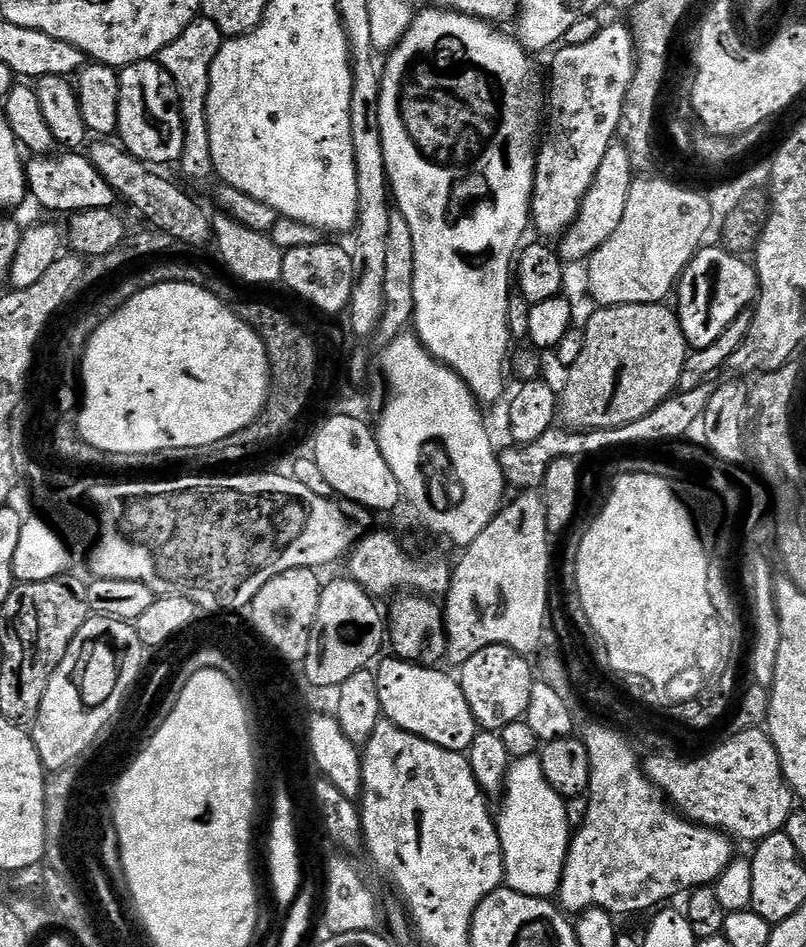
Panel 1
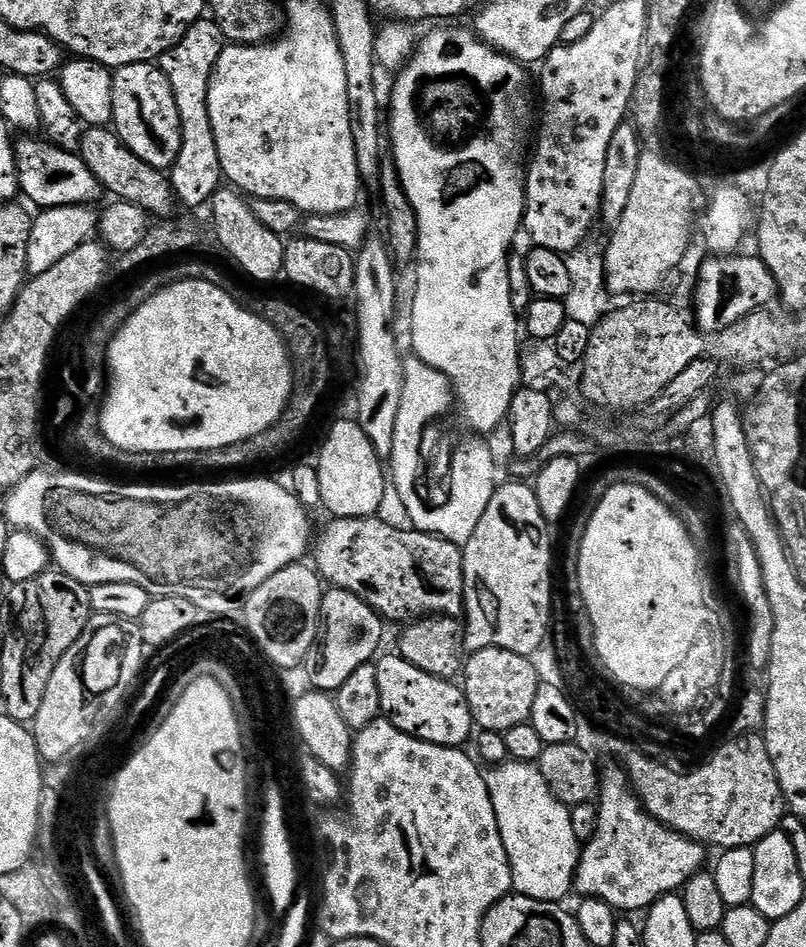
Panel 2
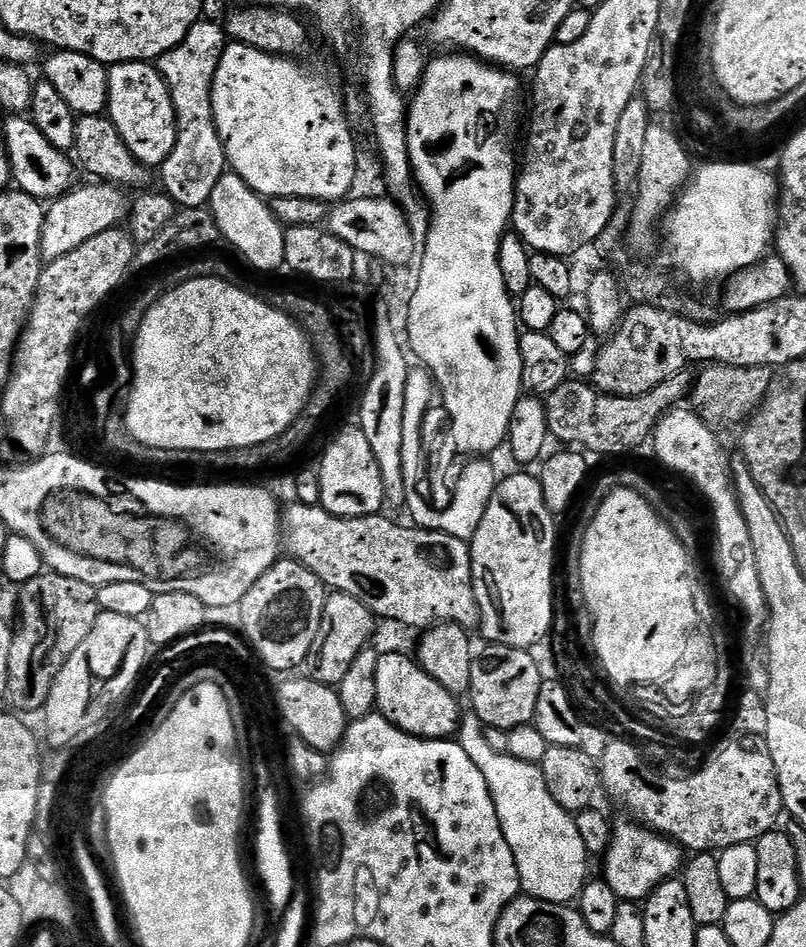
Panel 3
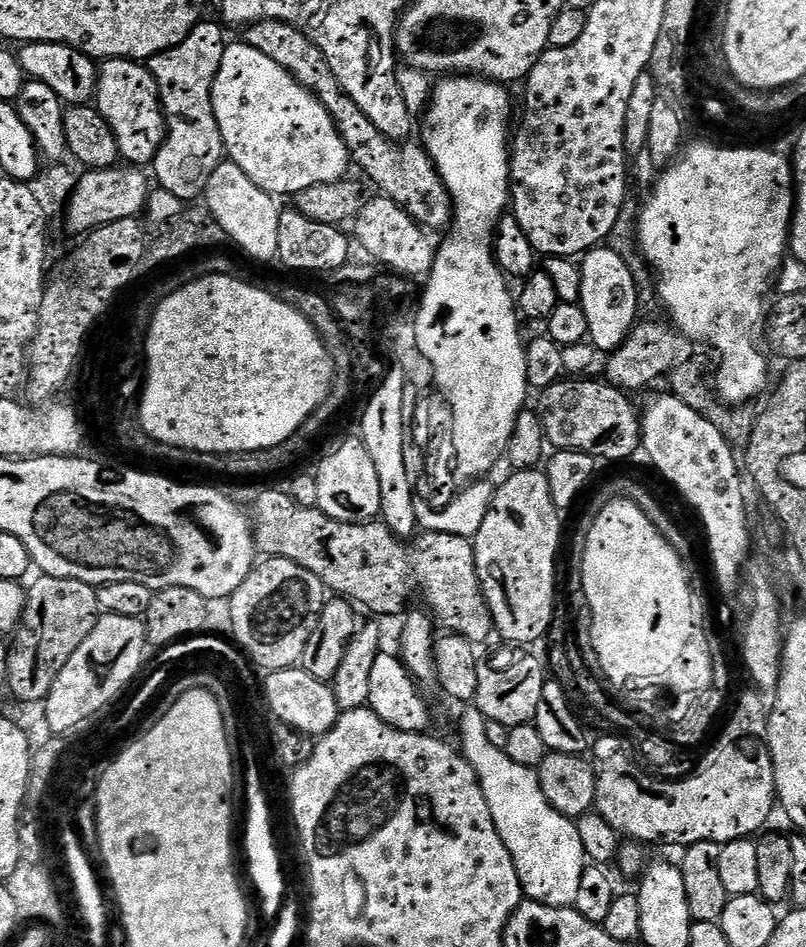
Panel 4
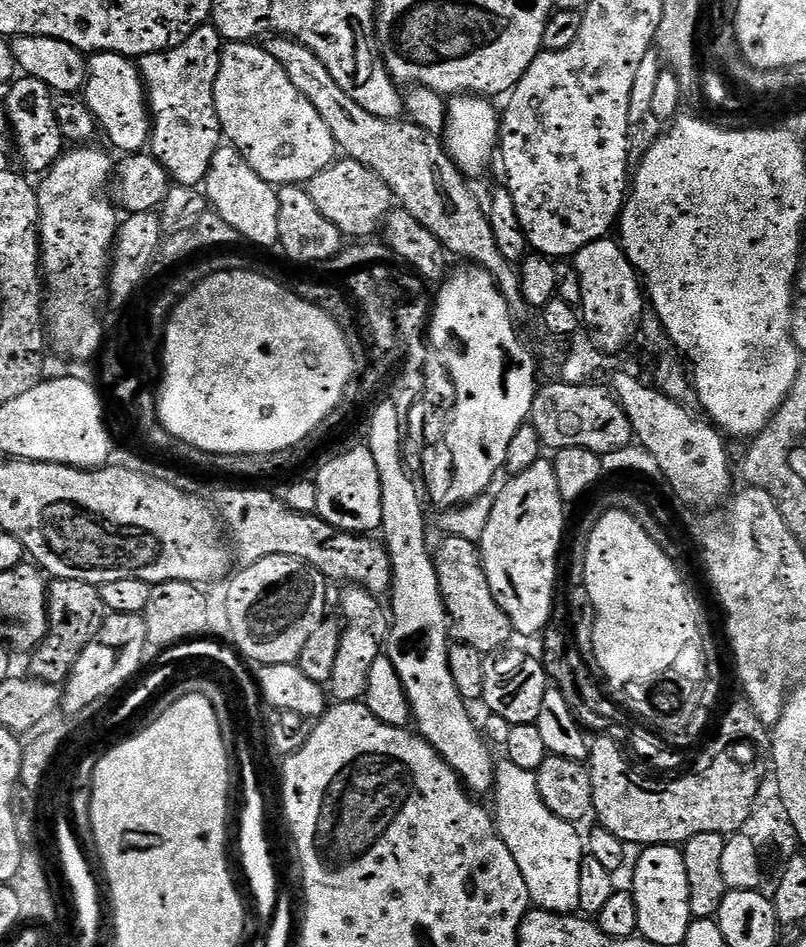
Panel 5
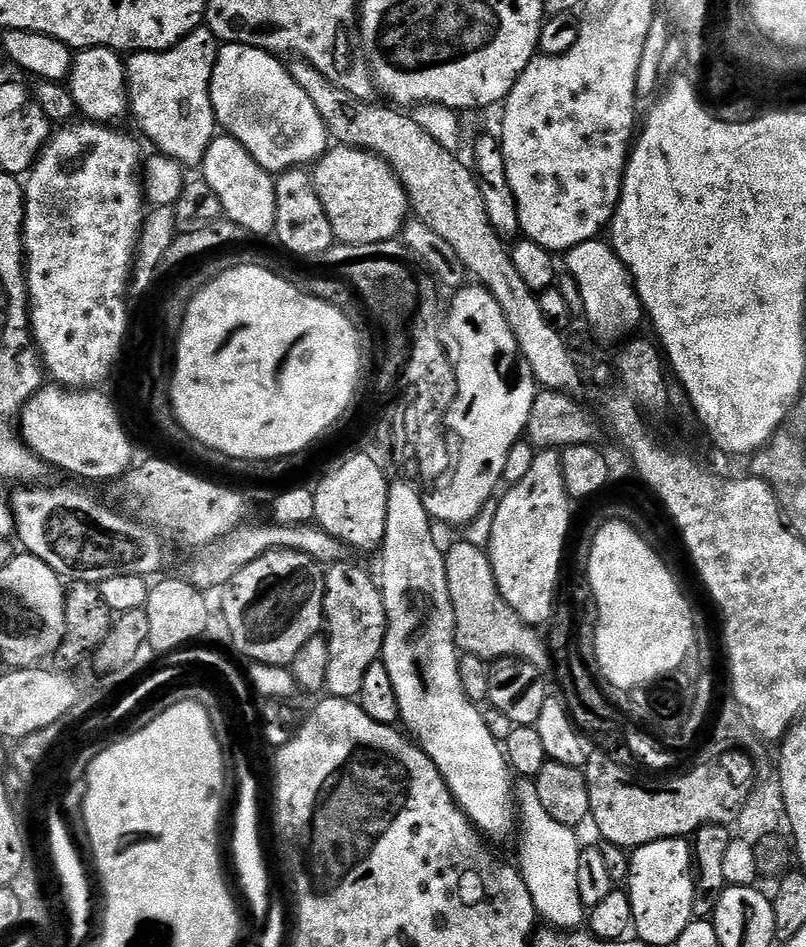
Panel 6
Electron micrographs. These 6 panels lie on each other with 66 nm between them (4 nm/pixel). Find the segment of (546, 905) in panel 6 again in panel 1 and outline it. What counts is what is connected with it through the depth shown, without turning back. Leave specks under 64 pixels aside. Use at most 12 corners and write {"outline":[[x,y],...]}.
{"outline":[[539,755],[508,769],[504,884],[555,897],[574,835]]}

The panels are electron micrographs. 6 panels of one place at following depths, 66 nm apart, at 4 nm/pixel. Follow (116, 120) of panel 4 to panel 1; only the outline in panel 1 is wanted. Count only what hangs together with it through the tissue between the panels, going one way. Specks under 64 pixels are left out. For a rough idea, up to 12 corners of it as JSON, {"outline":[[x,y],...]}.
{"outline":[[155,59],[119,69],[119,143],[175,165],[184,119]]}

